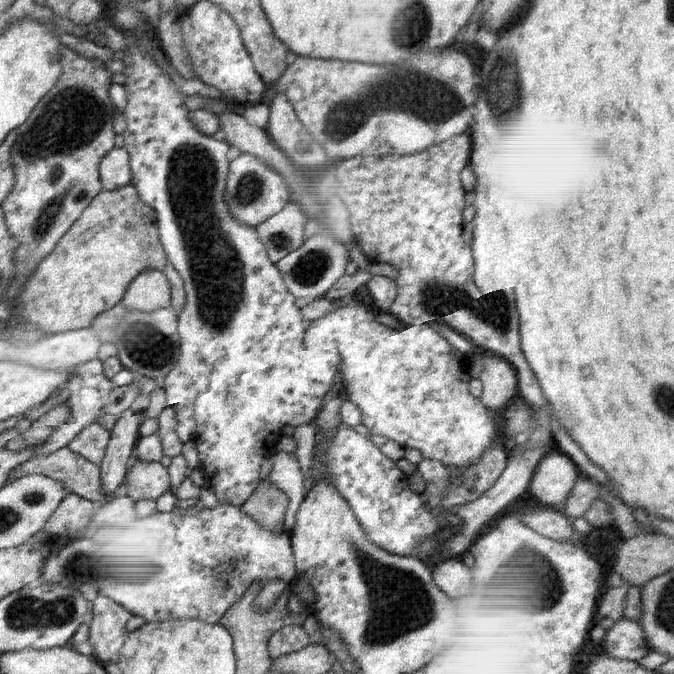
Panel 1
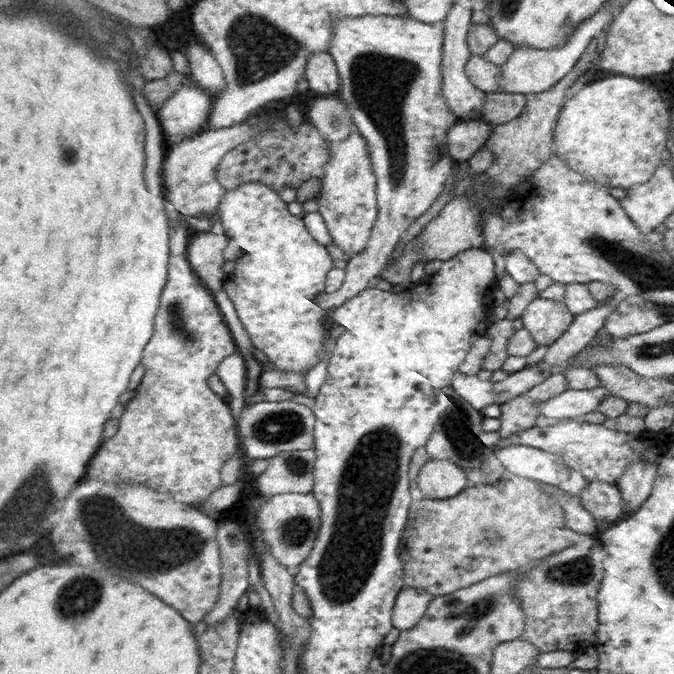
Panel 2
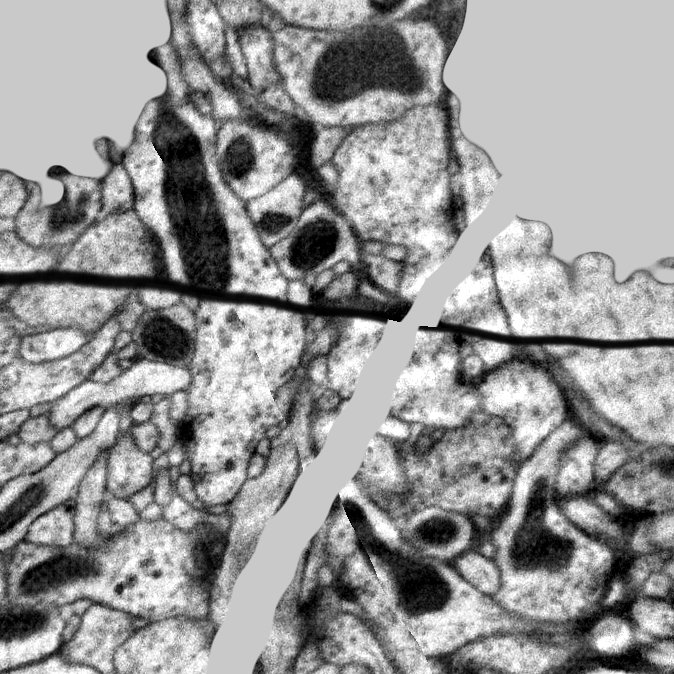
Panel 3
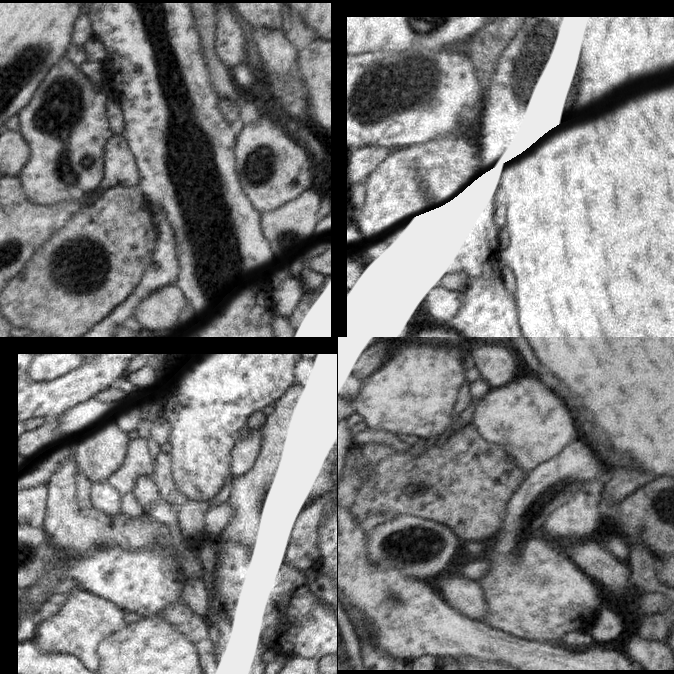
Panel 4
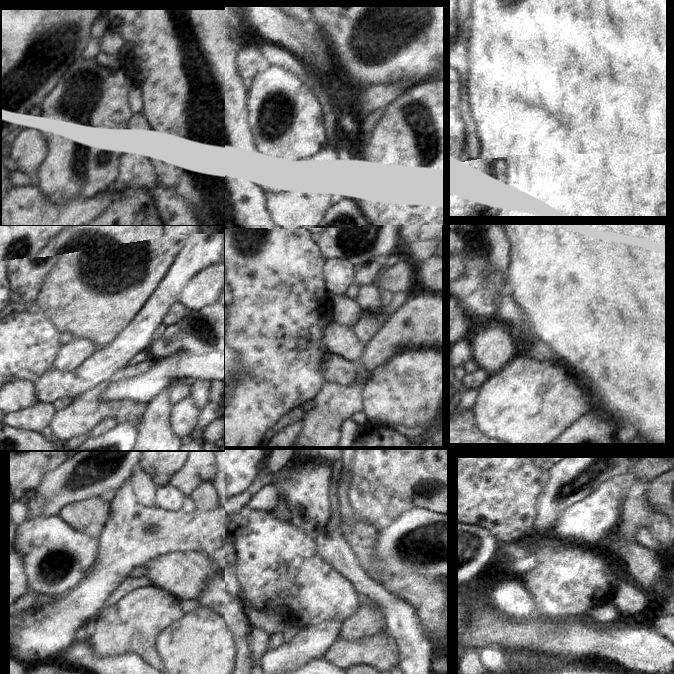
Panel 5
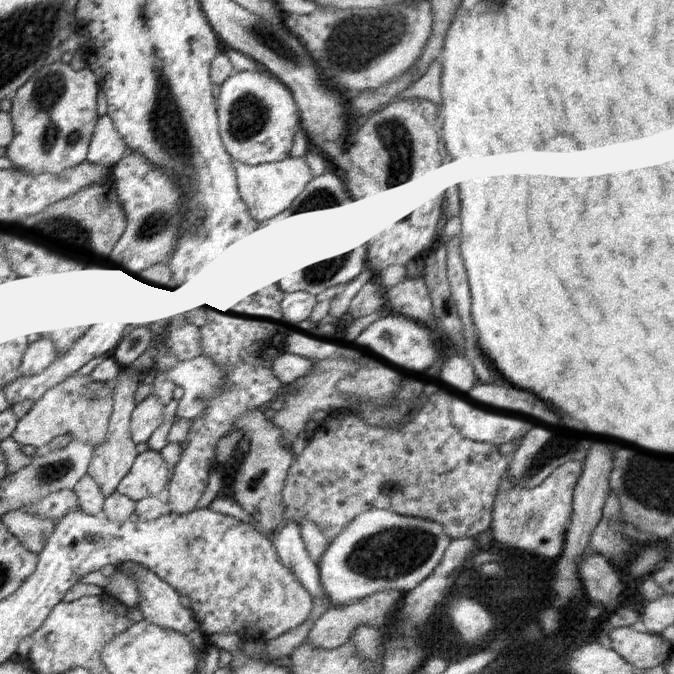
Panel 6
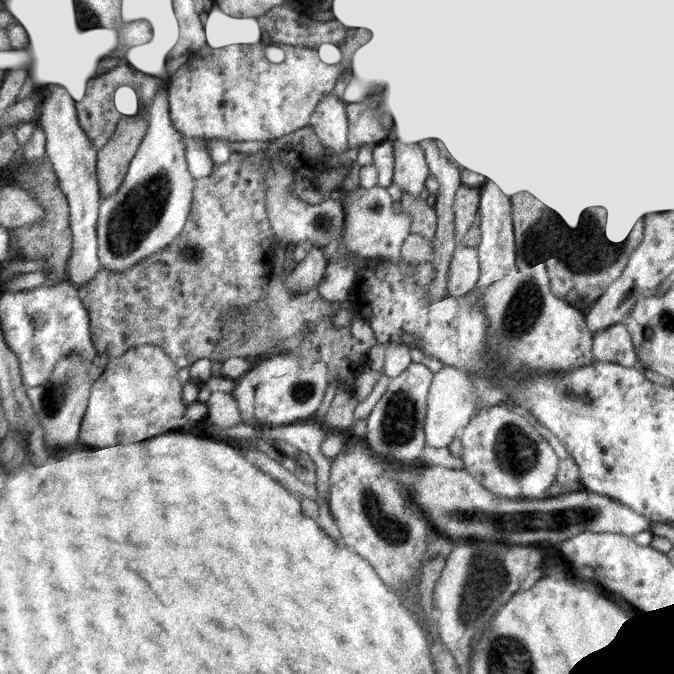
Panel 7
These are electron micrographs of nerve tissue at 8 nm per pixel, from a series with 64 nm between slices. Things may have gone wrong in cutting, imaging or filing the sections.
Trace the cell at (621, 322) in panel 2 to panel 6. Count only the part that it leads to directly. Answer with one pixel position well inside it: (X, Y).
(34, 533)

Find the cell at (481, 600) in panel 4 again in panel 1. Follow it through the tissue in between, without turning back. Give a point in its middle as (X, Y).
(452, 576)

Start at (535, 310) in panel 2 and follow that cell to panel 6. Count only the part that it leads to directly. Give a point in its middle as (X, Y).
(112, 461)

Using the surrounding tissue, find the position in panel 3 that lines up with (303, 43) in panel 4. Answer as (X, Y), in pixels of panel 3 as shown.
(278, 26)

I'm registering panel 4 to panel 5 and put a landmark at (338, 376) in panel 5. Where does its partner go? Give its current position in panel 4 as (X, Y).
(301, 373)

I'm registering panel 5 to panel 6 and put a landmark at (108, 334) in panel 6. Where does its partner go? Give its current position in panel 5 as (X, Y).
(143, 335)

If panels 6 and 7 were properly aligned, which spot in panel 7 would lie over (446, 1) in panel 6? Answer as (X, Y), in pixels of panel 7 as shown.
(440, 666)

